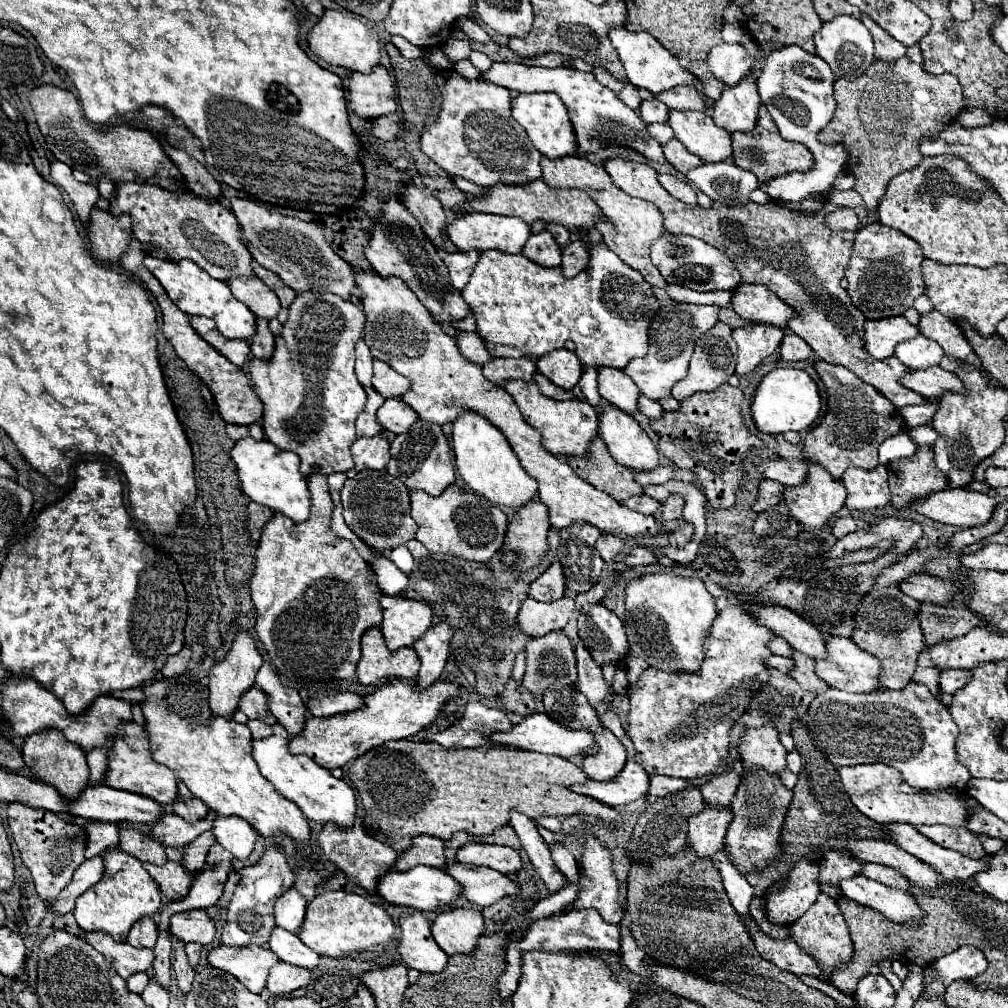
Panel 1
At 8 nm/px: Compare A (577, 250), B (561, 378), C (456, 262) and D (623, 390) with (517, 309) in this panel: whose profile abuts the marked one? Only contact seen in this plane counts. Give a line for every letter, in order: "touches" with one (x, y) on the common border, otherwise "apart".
A: touches (583, 268)
B: touches (549, 352)
C: touches (472, 273)
D: touches (610, 366)

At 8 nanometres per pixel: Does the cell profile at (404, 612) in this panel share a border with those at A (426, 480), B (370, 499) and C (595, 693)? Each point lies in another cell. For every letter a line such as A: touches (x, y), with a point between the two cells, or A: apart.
A: apart
B: apart
C: apart

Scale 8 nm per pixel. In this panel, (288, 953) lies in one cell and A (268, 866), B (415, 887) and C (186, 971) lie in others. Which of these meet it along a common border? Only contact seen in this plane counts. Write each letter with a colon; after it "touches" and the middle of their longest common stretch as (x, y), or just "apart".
A: touches (270, 933)
B: apart
C: apart

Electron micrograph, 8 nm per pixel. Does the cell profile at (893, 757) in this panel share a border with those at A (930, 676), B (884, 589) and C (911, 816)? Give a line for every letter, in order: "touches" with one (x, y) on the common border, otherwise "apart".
A: touches (927, 687)
B: touches (896, 688)
C: touches (871, 763)

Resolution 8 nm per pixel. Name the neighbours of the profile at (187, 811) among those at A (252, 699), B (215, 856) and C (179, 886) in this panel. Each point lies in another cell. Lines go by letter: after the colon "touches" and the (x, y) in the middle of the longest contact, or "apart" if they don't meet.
A: apart
B: apart
C: apart

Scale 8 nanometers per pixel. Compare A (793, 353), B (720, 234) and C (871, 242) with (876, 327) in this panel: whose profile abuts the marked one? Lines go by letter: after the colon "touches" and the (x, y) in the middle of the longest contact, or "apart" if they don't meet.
A: apart
B: touches (867, 350)
C: touches (884, 317)

